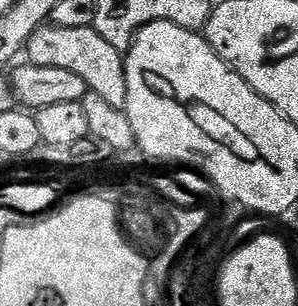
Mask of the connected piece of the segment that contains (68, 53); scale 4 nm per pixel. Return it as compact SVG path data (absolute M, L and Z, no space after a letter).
M45 24L30 36L26 58L33 66L42 68L67 68L68 71L82 76L86 80L89 91L102 100L107 100L113 108L124 110L126 100L126 68L125 55L114 44L102 40L102 36L94 28L58 28Z

